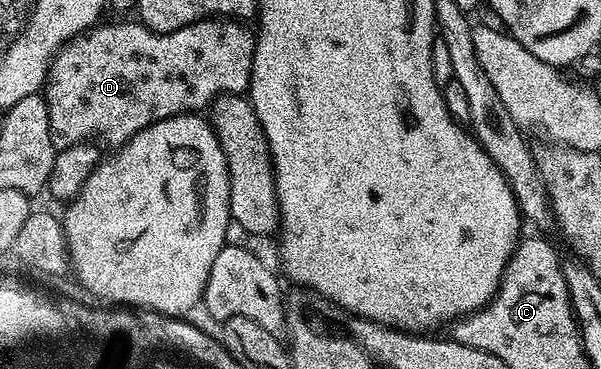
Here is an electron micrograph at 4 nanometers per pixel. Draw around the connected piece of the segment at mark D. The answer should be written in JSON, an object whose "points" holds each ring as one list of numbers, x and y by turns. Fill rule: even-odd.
{"points":[[140,22,105,23,98,23,88,32,73,36,61,46,49,63,43,95,51,122,51,142,58,152,92,141,92,136,110,140,113,146,120,146,144,129,141,125,141,100,145,100,145,96,141,96,141,92,145,92,145,88,141,88,141,64,145,64,145,25]]}

